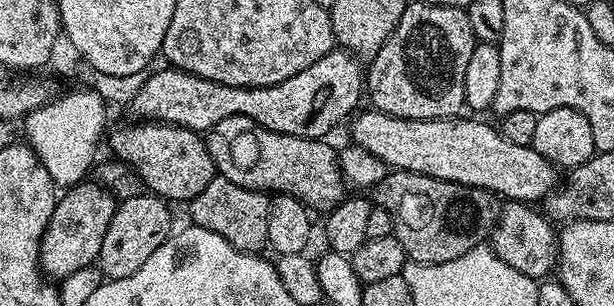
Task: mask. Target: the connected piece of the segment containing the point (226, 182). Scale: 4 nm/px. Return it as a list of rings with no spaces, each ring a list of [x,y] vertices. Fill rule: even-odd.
[[[216,176],[189,202],[189,208],[191,208],[190,221],[209,232],[217,232],[217,236],[221,236],[221,240],[229,240],[229,244],[233,244],[233,248],[243,250],[247,254],[259,254],[268,249],[270,203],[271,198],[264,191],[250,190],[241,184],[233,184],[233,180]]]

